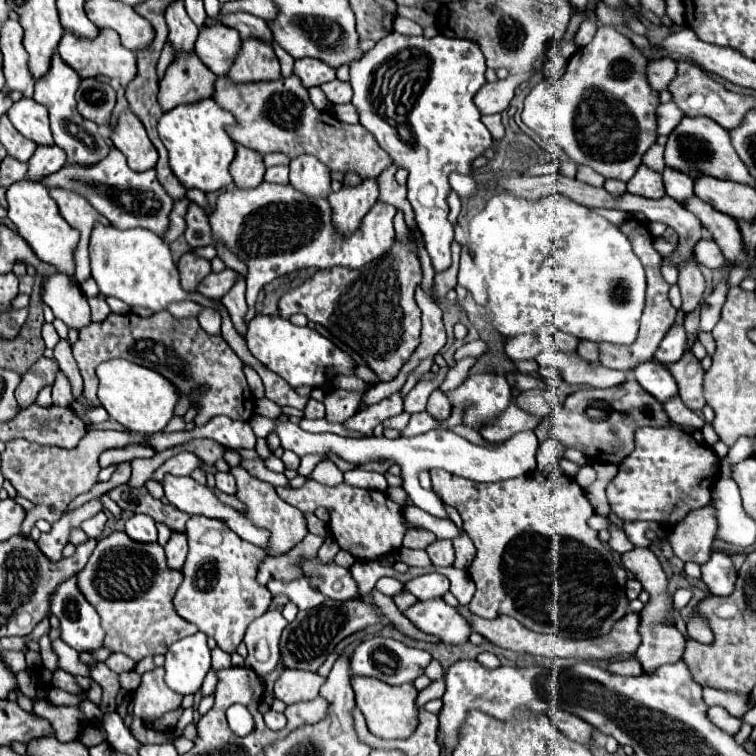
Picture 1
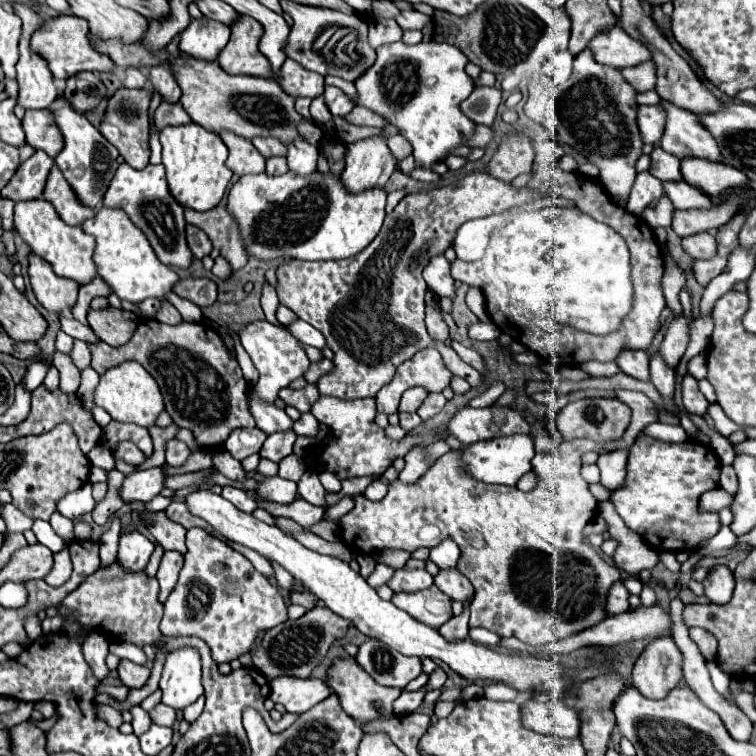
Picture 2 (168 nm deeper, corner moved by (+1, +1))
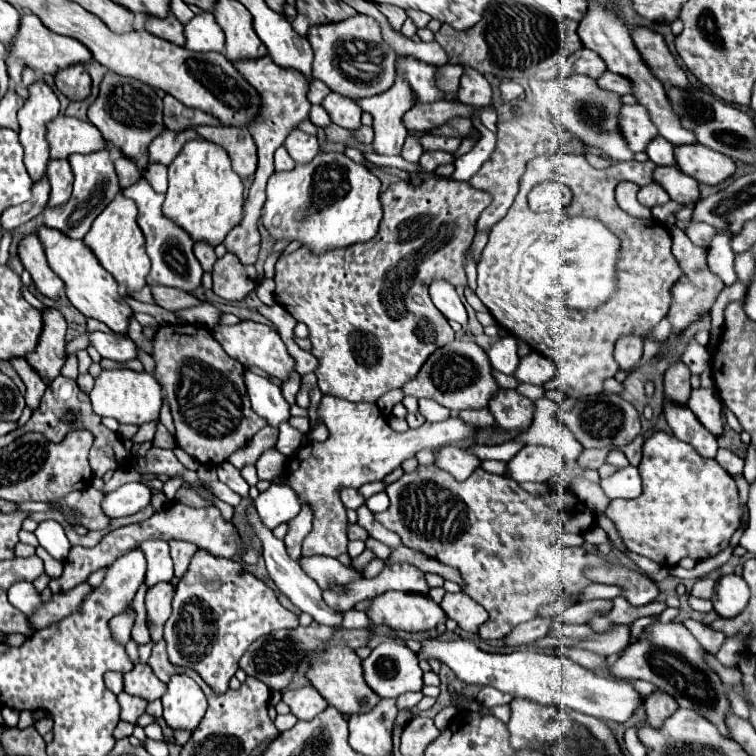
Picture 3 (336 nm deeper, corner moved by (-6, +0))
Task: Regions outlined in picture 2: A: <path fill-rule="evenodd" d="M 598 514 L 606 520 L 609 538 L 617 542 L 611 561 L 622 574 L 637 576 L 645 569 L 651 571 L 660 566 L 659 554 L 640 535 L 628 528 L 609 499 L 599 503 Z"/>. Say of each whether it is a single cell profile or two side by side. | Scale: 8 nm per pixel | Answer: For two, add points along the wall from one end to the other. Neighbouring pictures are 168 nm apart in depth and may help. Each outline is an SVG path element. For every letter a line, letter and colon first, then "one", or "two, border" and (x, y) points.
A: one

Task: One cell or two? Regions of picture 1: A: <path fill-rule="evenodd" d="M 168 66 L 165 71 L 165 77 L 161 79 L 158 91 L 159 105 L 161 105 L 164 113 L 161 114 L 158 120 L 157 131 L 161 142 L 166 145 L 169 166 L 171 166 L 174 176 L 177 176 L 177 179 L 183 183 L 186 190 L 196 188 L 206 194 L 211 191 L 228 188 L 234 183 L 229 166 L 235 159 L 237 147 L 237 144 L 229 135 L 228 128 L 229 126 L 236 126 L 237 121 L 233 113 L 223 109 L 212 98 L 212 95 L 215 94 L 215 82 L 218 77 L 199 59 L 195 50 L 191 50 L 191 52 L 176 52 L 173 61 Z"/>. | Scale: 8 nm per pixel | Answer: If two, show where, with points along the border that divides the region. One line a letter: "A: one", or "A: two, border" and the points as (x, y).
A: two, border (211, 97), (206, 96), (193, 102), (177, 104), (164, 112)

